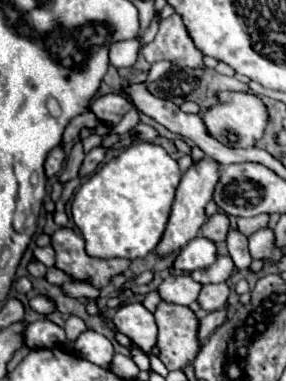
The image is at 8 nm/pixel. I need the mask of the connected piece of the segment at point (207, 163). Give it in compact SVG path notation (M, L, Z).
M202 158L200 162L194 162L184 172L184 176L180 180L180 186L176 188L176 200L174 200L174 206L172 206L172 214L170 214L166 232L164 232L164 236L162 236L162 240L156 248L160 256L166 256L170 252L176 252L176 250L184 248L192 238L196 238L200 234L200 228L206 222L204 208L212 200L212 192L214 192L214 186L216 186L218 178L220 178L220 170L218 170L218 162L214 158Z

